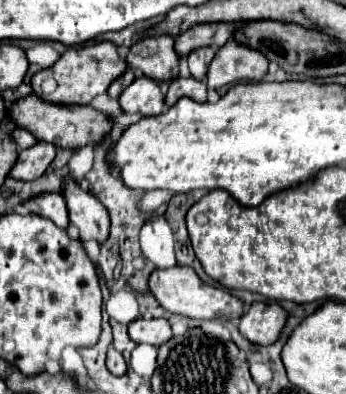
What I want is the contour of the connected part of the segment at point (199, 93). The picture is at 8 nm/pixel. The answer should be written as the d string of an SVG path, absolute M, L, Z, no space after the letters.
M182 76L174 78L170 88L168 88L164 102L166 102L166 106L174 106L176 100L182 98L182 96L188 96L196 102L206 102L206 84L192 78L192 76L190 78L182 78Z

